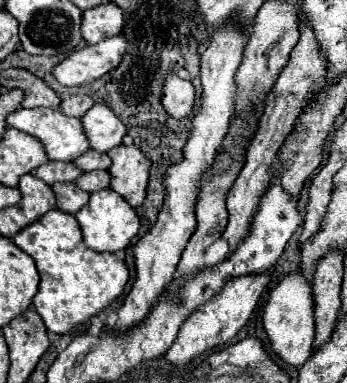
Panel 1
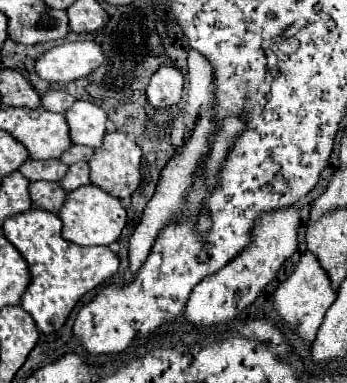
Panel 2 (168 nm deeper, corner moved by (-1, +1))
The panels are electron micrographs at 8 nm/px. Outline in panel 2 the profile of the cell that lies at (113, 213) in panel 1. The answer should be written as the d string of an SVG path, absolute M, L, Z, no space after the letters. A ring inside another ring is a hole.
M85 185L67 193L67 199L59 209L59 219L63 221L61 235L67 241L77 245L109 245L117 241L121 229L125 227L127 211L117 197L101 191L97 185Z

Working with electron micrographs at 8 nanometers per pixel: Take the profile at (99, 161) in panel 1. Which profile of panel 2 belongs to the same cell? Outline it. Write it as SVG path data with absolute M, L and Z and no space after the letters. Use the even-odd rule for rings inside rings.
M71 145L69 151L65 151L65 155L59 157L59 161L65 163L65 165L73 165L73 163L79 163L79 161L87 161L91 155L93 155L93 149L89 149L89 147Z

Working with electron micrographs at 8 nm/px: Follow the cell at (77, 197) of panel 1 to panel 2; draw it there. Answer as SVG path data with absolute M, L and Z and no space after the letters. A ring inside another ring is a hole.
M33 181L29 183L29 195L31 203L39 209L57 213L65 201L65 191L59 183L49 183L49 181Z

